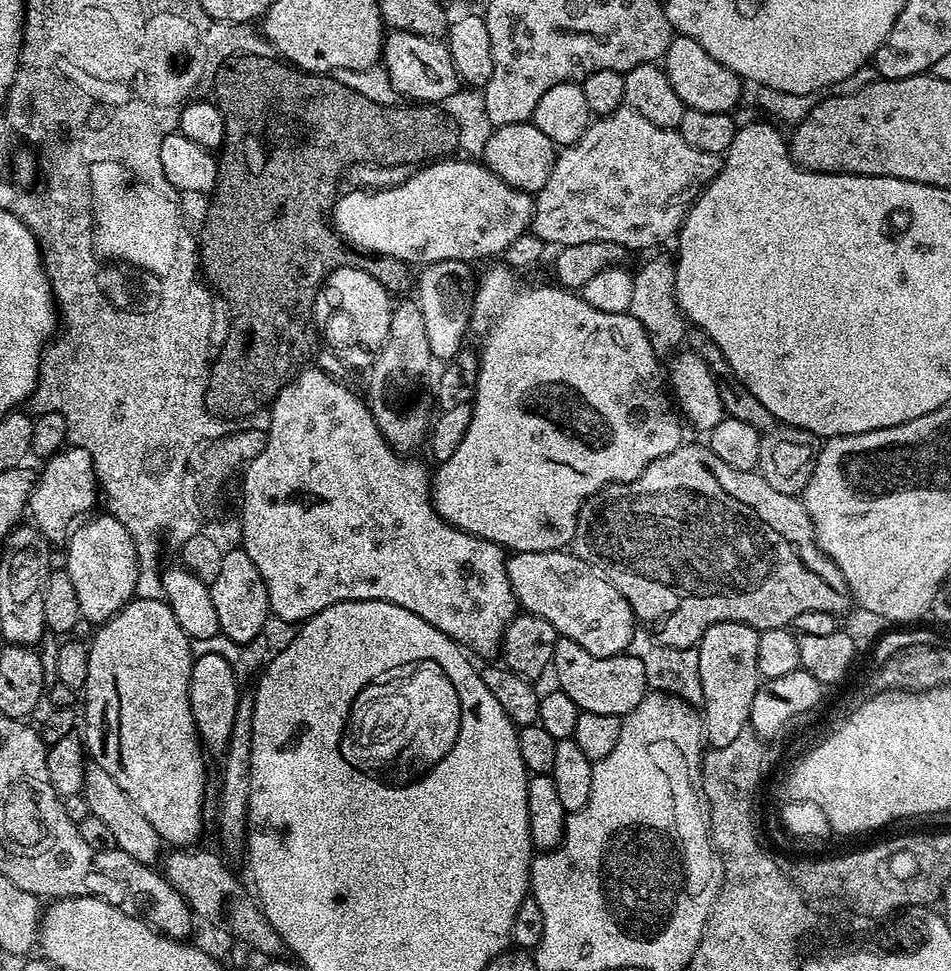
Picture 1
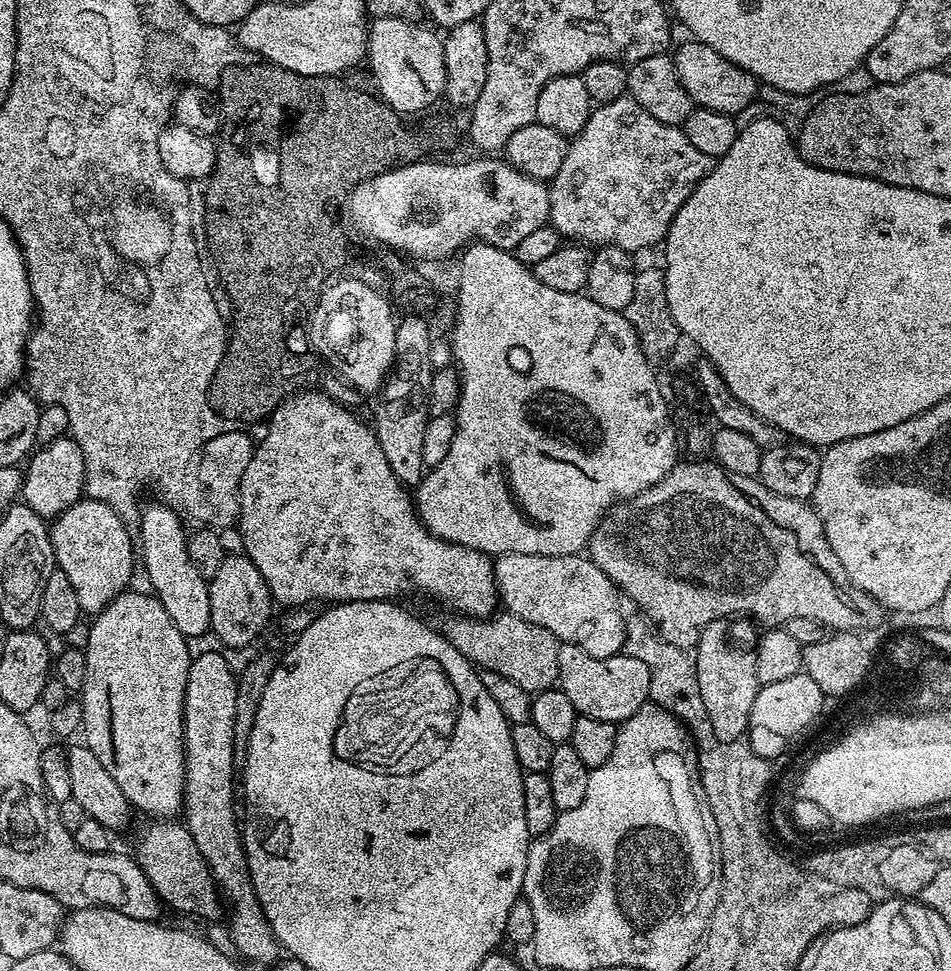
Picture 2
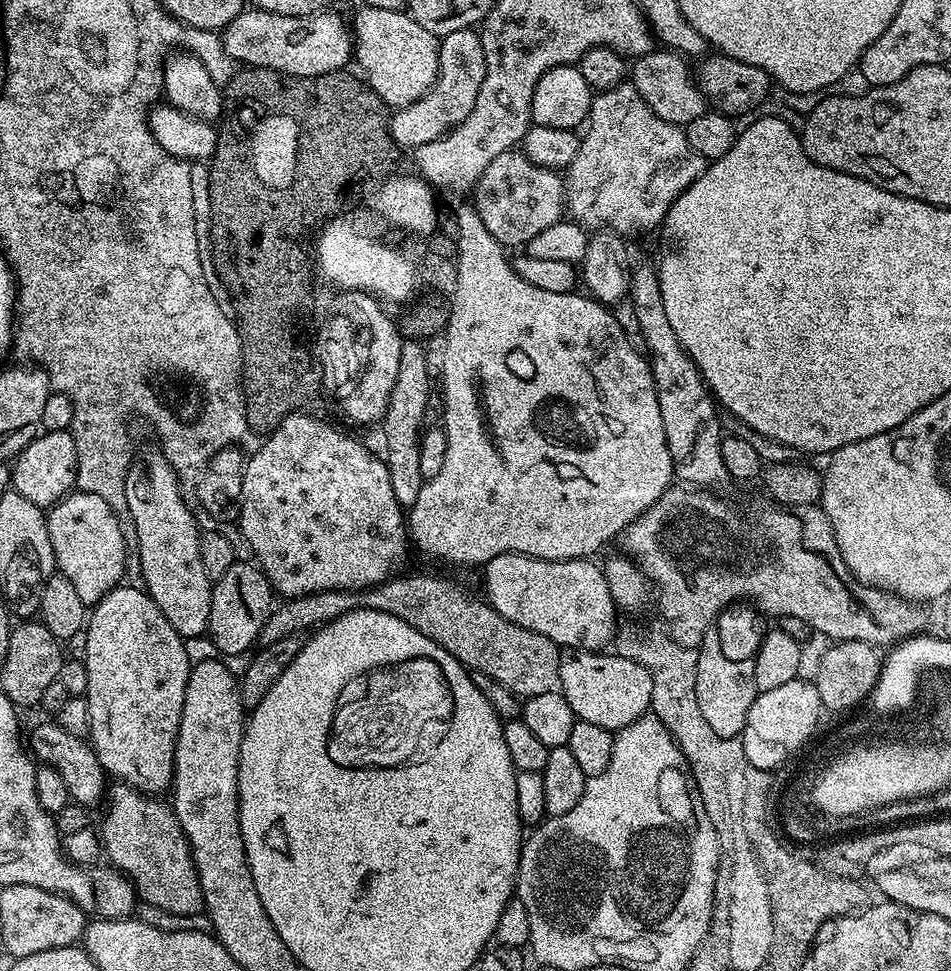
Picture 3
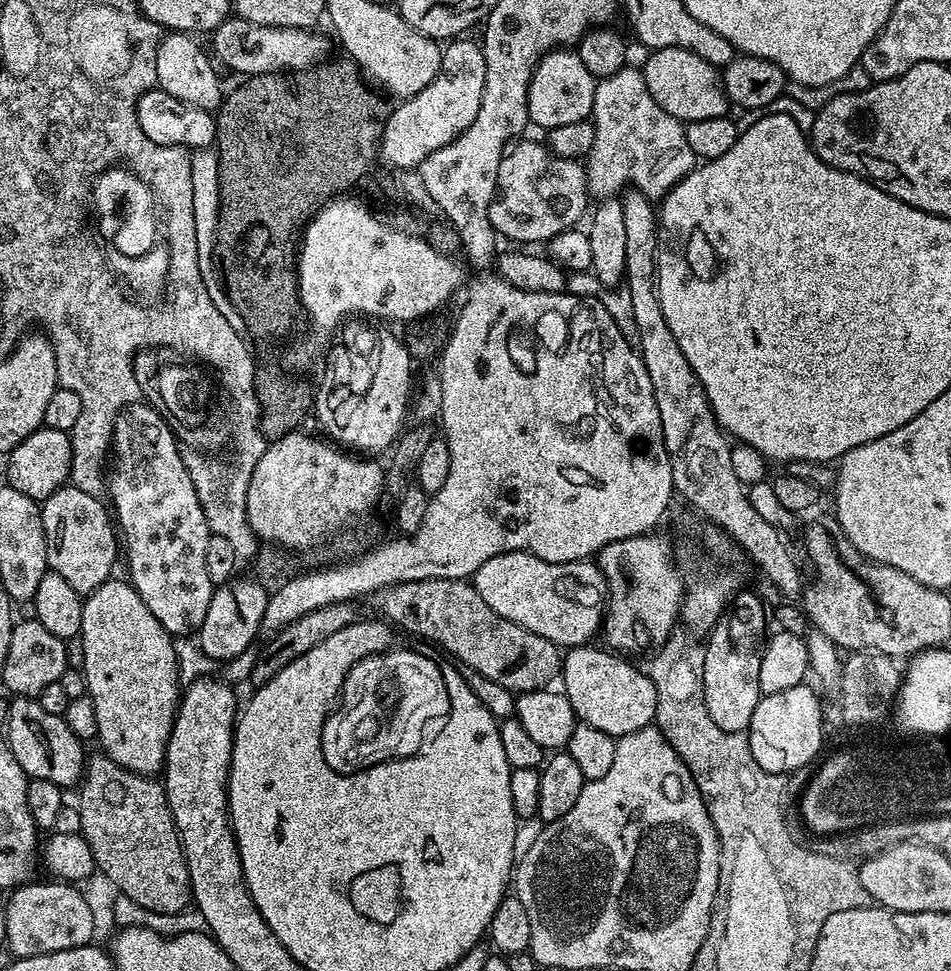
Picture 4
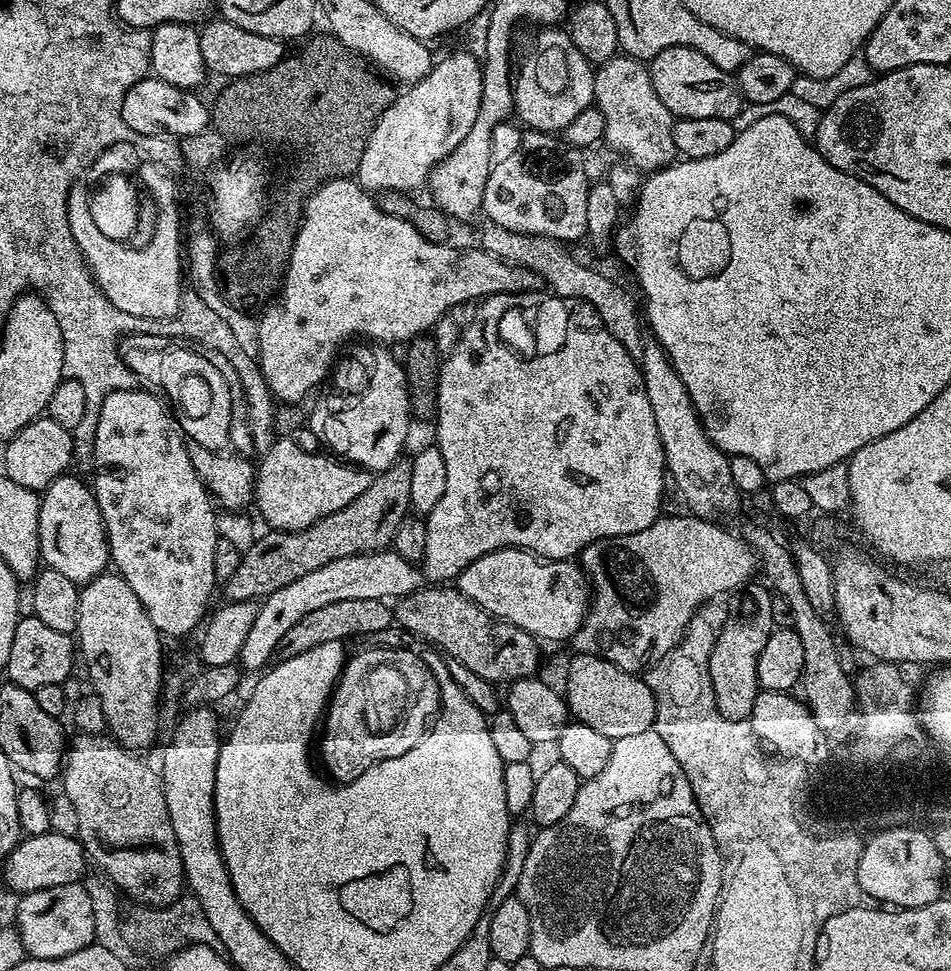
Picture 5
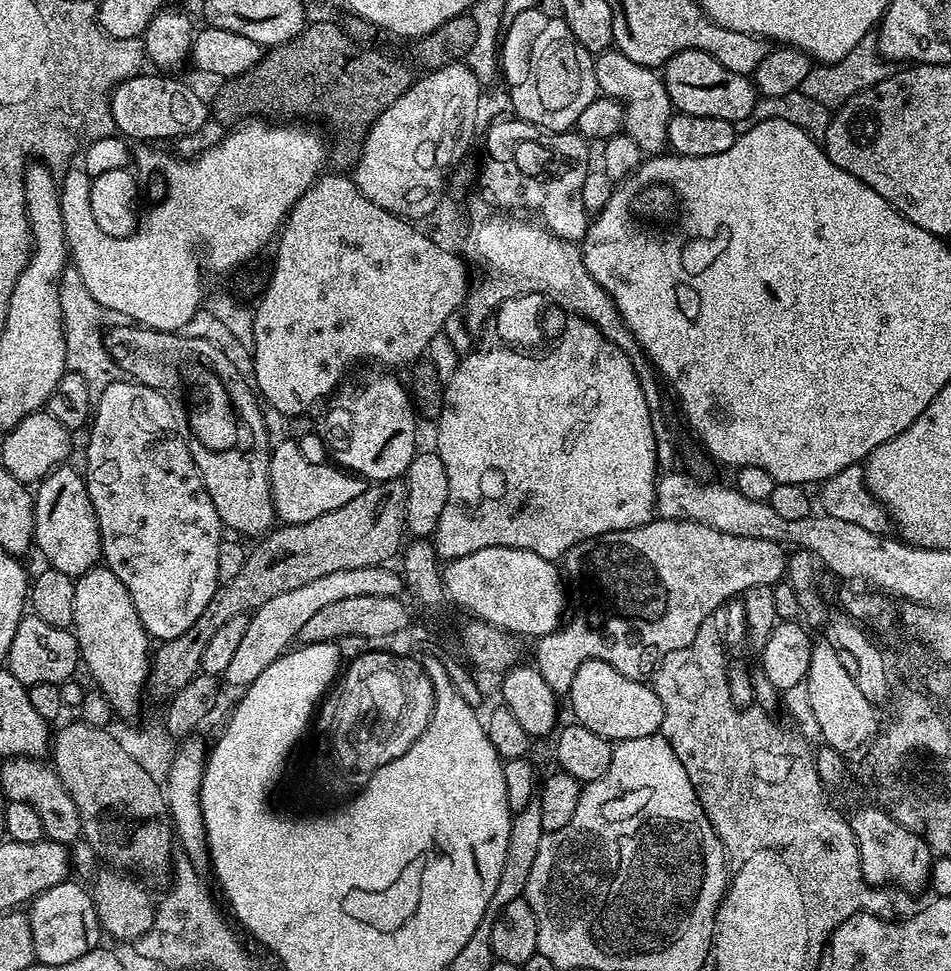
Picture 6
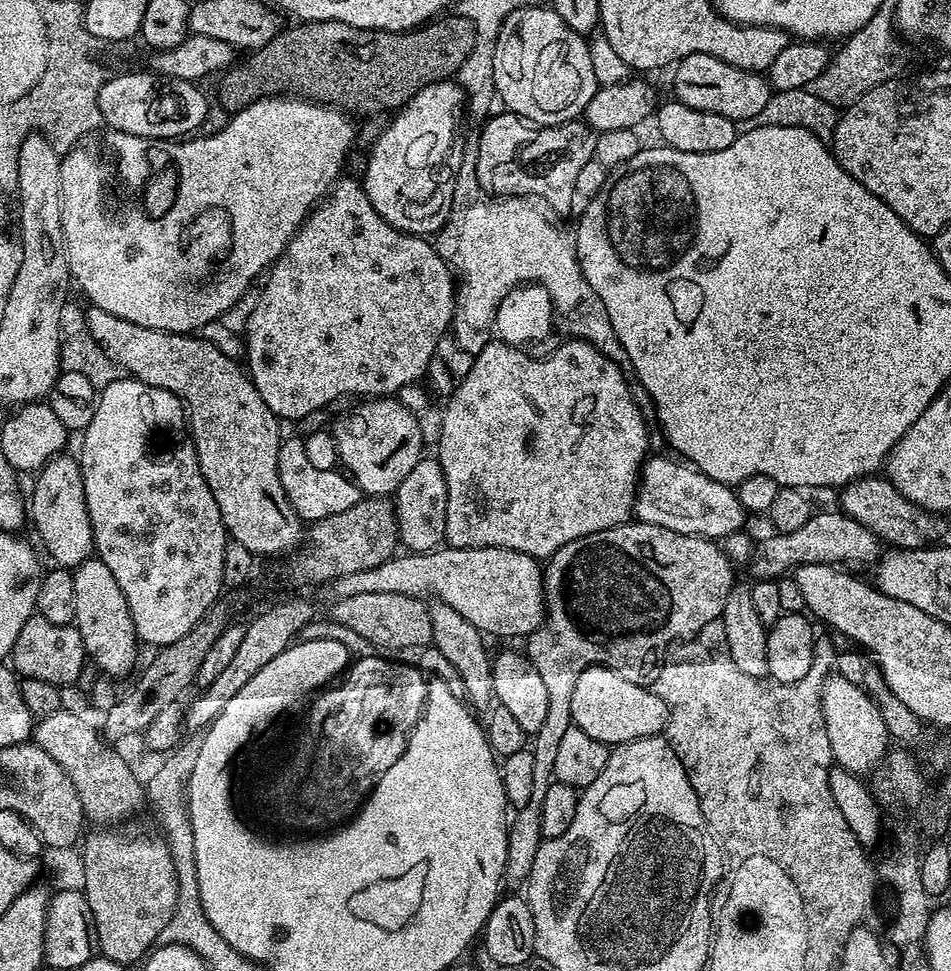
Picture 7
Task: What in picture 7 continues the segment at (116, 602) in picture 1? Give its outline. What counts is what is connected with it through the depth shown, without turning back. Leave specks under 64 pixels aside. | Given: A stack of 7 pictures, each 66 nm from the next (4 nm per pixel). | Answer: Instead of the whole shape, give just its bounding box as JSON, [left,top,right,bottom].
[30,454,93,570]

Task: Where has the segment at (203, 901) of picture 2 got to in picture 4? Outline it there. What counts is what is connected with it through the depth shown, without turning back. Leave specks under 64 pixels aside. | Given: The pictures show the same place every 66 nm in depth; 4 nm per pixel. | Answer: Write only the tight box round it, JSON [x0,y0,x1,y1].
[76,752,192,914]

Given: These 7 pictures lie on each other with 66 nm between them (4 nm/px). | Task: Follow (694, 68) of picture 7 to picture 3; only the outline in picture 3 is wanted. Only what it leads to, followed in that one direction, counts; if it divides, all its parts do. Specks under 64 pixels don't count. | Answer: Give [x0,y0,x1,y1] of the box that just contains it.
[630,50,706,126]

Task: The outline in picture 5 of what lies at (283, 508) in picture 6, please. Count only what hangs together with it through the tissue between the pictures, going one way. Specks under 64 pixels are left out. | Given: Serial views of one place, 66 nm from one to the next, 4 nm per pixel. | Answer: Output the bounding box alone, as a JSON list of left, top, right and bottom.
[254,438,373,532]

